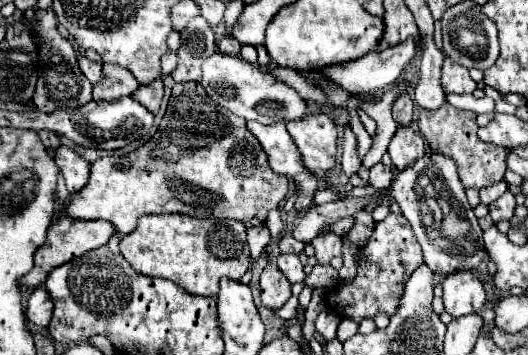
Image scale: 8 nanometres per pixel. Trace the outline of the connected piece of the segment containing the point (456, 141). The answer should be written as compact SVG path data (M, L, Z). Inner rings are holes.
M444 102L434 112L426 112L426 110L420 112L418 130L420 130L422 138L430 144L430 148L442 152L444 156L450 156L456 162L460 182L464 184L464 188L480 190L480 188L486 188L486 186L492 186L492 184L504 180L504 172L506 172L504 158L506 158L508 150L494 146L494 144L486 144L478 138L478 134L476 134L478 126L476 126L474 112L464 112L464 110L458 110L458 108L450 106L448 102Z

